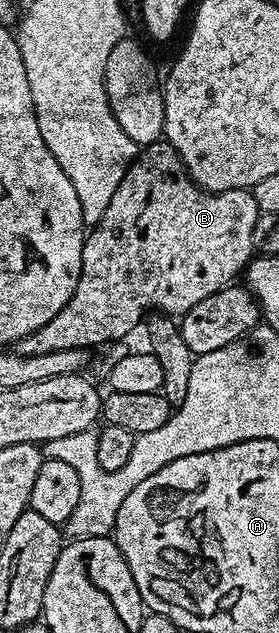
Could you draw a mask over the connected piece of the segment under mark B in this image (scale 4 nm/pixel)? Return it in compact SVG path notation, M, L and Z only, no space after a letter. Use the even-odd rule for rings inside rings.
M165 142L145 145L134 157L134 161L130 163L129 170L124 174L124 182L120 182L120 186L116 186L116 194L112 194L112 202L108 202L108 210L104 210L104 218L100 218L100 222L93 225L85 233L82 241L80 278L76 282L76 290L72 294L72 298L66 303L64 310L60 310L60 314L56 314L56 318L52 318L52 322L48 322L36 329L23 340L17 341L16 351L18 355L52 354L56 350L72 350L73 348L94 350L97 344L106 344L109 340L121 342L128 330L141 325L144 317L153 312L165 313L173 318L181 318L186 312L192 310L192 306L196 306L198 302L203 301L210 294L216 294L217 291L220 291L221 288L231 282L237 281L245 273L247 264L256 256L254 243L252 242L252 230L256 230L259 215L256 198L251 189L237 188L236 190L224 190L223 192L207 192L206 189L199 188L191 180L180 154L176 154L173 146Z

